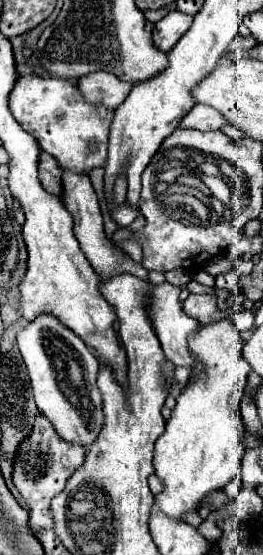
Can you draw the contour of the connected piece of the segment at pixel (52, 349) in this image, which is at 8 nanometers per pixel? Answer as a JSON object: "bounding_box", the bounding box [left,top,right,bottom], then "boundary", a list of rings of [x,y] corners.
{"bounding_box":[16,313,102,445],"boundary":[[[40,313],[34,321],[22,325],[16,333],[16,343],[28,369],[38,409],[46,413],[62,439],[92,445],[102,427],[102,399],[96,387],[100,363],[96,355],[52,313]]]}

